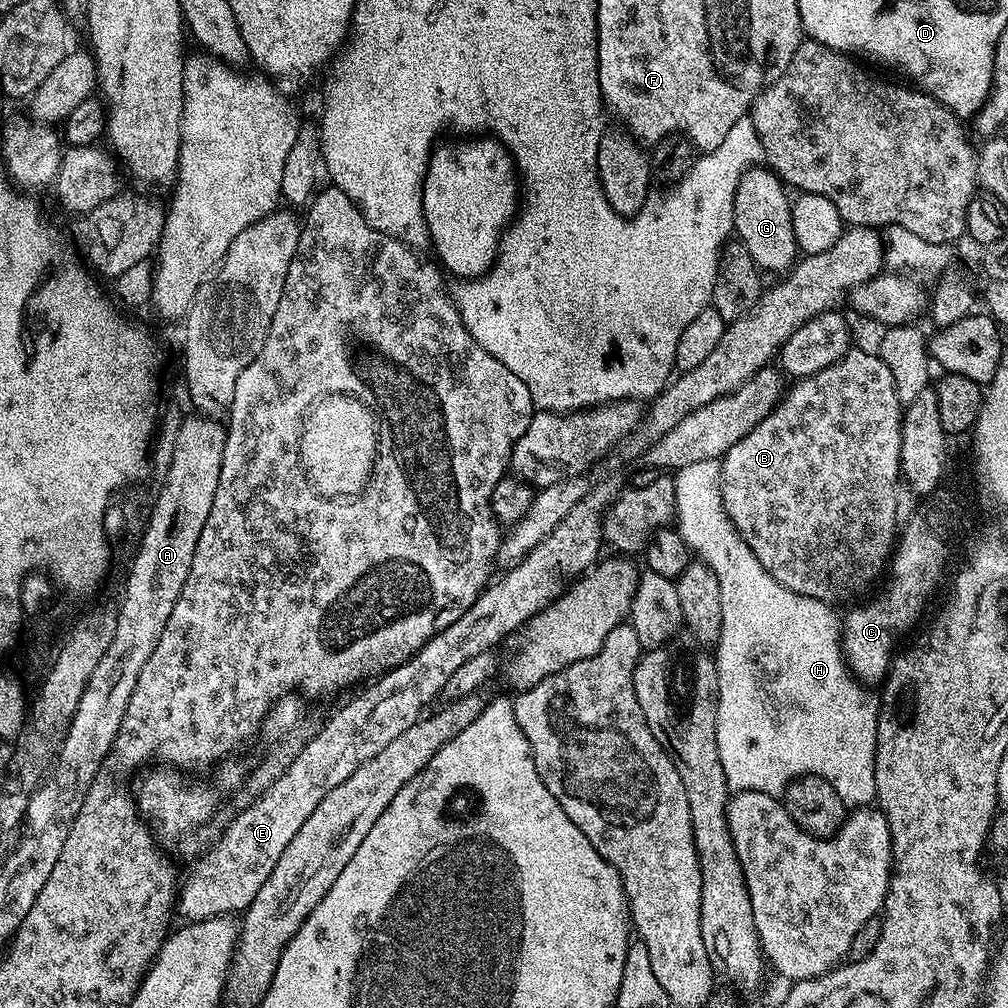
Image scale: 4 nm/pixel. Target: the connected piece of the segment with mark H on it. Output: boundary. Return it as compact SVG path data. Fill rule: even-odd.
M707 460L706 462L694 462L689 468L679 469L674 476L676 482L676 514L674 527L680 533L680 537L688 544L689 549L699 559L714 570L718 578L718 586L722 590L722 630L718 642L714 645L714 659L716 661L716 673L718 674L718 694L716 695L716 742L718 744L718 758L722 762L722 770L726 774L726 782L729 789L736 792L770 792L783 793L792 781L799 776L821 776L838 790L838 798L846 806L868 806L875 801L876 787L874 786L874 754L876 753L876 731L878 730L878 710L880 705L877 697L872 696L867 687L857 680L844 661L844 646L842 643L842 624L834 613L833 605L822 602L818 598L810 598L806 594L798 594L782 582L778 582L754 558L754 552L750 546L738 534L738 530L730 522L730 518L724 509L722 502L722 490L720 489L720 460Z

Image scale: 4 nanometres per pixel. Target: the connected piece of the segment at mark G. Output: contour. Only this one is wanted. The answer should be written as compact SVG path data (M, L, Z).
M753 166L738 182L738 190L734 194L732 227L735 239L744 244L746 250L750 250L750 258L754 258L756 267L765 273L787 273L798 259L792 221L792 200L787 191L789 189L784 181L771 168Z

